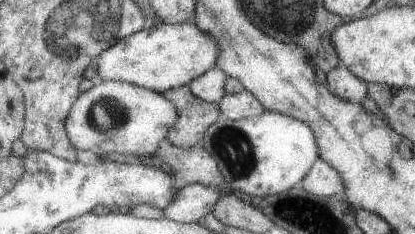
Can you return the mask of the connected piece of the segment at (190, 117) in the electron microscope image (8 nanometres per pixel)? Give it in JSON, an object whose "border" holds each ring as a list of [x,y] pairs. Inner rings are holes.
{"border":[[[191,85],[172,88],[165,95],[176,104],[179,112],[176,124],[168,133],[167,142],[188,150],[202,145],[208,128],[221,118],[221,105],[202,100],[195,95]]]}

